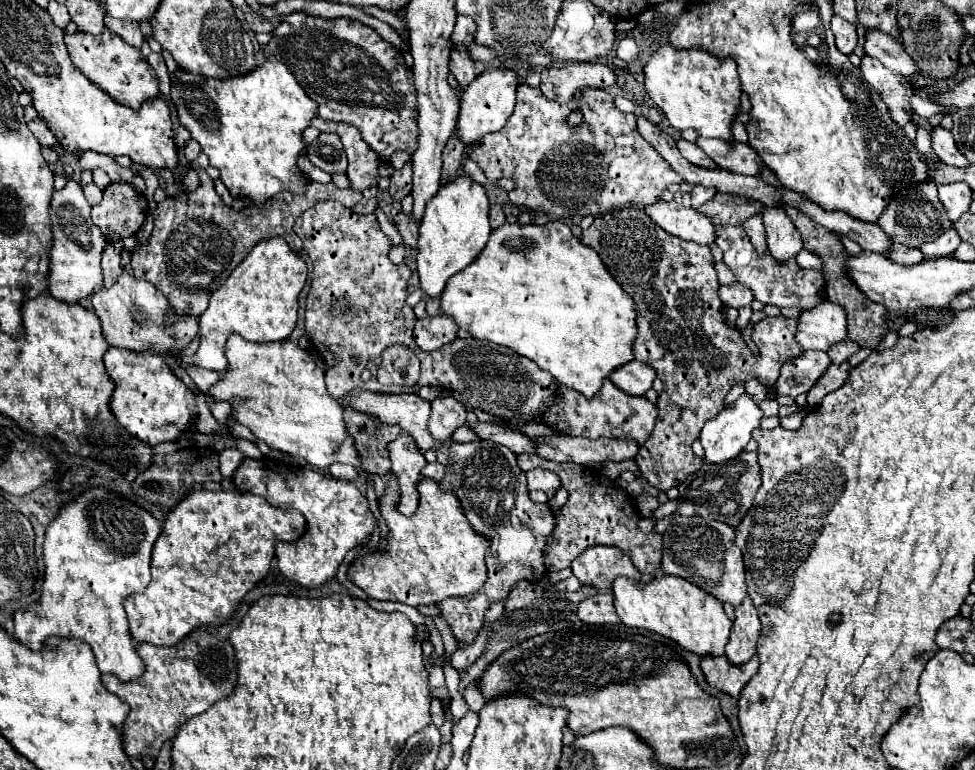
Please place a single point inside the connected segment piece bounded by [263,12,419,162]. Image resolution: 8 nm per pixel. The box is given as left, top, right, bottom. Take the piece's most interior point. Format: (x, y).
(356, 77)

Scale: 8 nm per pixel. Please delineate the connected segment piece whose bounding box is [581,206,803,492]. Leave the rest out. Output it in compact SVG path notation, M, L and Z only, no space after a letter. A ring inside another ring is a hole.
M621 206L597 216L593 224L583 230L581 242L601 256L611 276L635 300L639 330L633 346L635 360L649 364L663 380L655 430L635 456L635 462L641 476L665 492L699 470L701 458L695 458L691 444L699 436L703 422L721 410L727 392L735 384L745 384L753 378L771 388L779 378L783 362L803 354L803 348L795 342L797 318L763 318L753 330L753 342L759 350L759 354L753 354L743 342L741 332L723 320L723 302L717 296L719 284L709 246L667 234L647 218L641 206Z

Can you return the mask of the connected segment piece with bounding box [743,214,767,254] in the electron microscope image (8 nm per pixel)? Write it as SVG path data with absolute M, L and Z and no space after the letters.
M757 214L755 218L751 216L751 220L747 224L743 224L745 232L747 232L747 238L751 240L751 244L755 246L757 254L763 254L767 252L767 244L765 244L765 228L763 228L763 220L761 220L761 214Z

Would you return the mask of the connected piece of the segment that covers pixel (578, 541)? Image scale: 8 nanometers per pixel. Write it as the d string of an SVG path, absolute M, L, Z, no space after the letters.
M519 454L519 466L525 472L531 468L545 468L545 470L555 472L561 478L561 488L569 492L569 500L565 502L561 512L555 514L553 534L551 538L547 538L543 562L549 572L569 568L571 562L585 548L593 544L607 544L607 546L615 546L623 550L625 554L629 554L631 562L641 574L659 576L657 570L661 568L661 548L663 548L661 534L651 536L639 530L637 524L641 520L641 514L637 510L637 502L623 488L619 488L613 480L597 472L591 474L587 466L579 466L571 462L563 462L563 464L547 462L543 458L537 458L537 454Z

